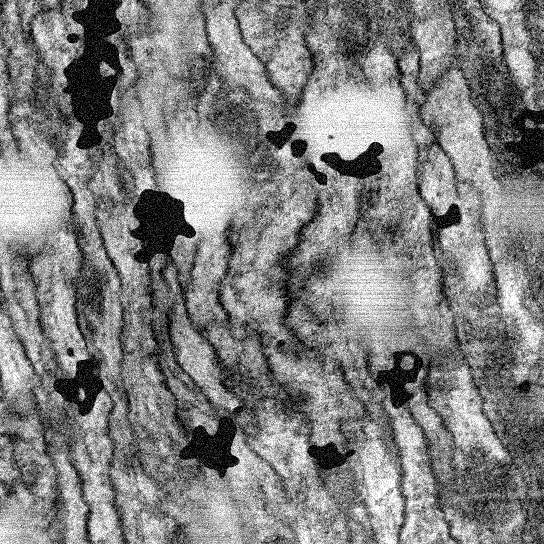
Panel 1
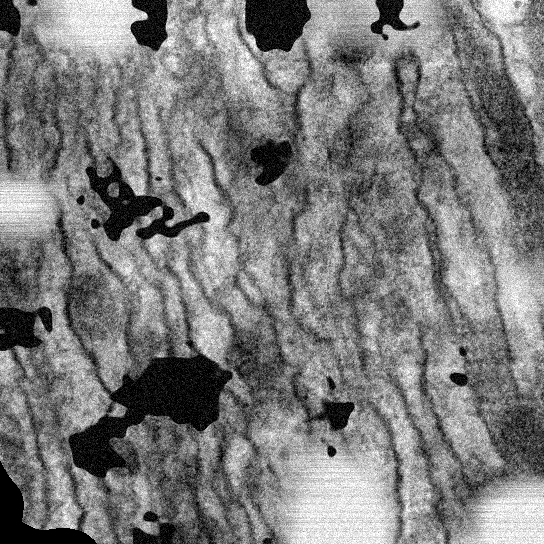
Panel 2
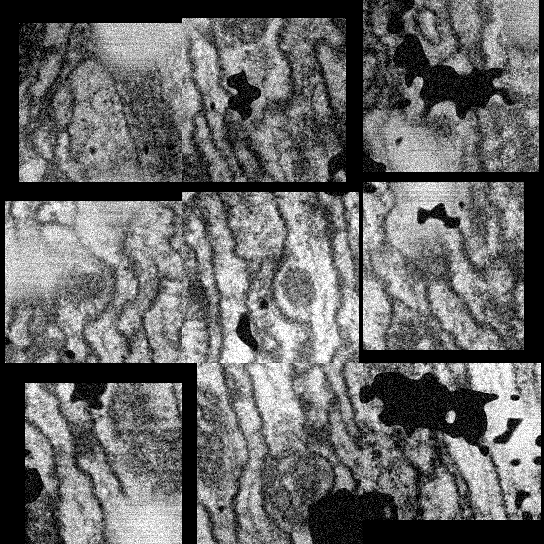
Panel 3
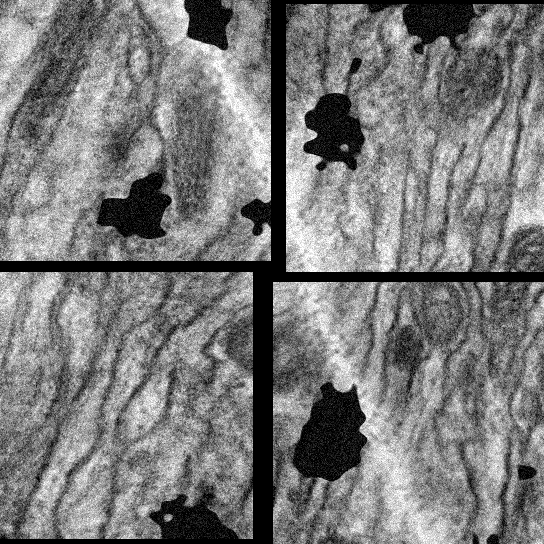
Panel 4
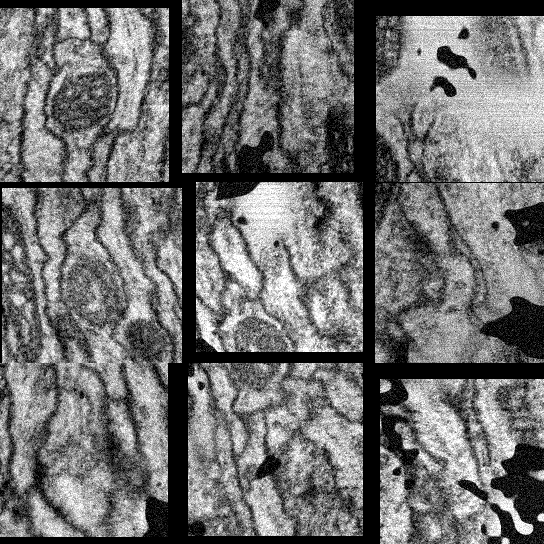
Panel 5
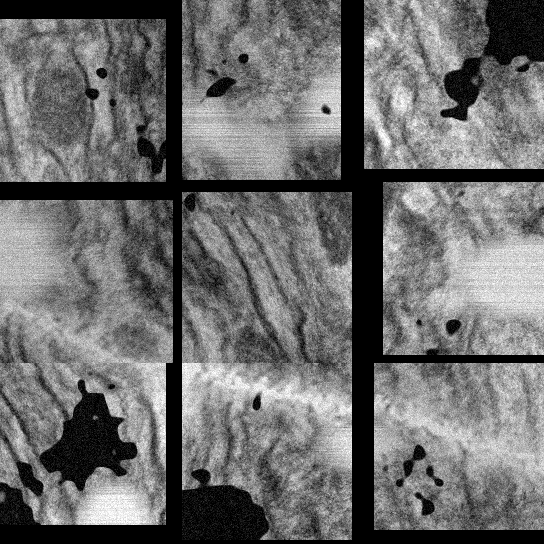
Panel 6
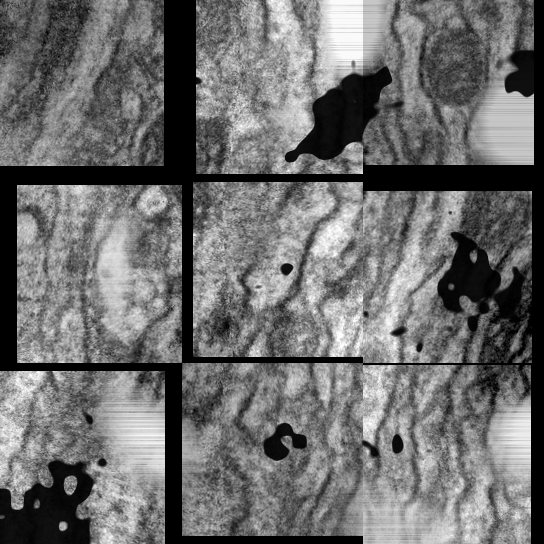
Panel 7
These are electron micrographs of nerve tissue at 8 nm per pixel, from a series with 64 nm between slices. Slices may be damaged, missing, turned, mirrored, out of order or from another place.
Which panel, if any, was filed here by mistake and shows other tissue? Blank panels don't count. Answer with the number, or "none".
none

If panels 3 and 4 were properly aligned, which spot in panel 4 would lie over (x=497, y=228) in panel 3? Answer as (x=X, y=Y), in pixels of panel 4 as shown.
(x=210, y=238)

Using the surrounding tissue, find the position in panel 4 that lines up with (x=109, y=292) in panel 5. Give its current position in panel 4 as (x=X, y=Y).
(x=429, y=306)

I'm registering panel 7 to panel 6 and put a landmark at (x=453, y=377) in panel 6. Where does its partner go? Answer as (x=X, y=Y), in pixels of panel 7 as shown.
(x=65, y=415)

